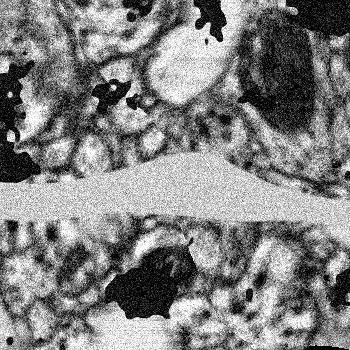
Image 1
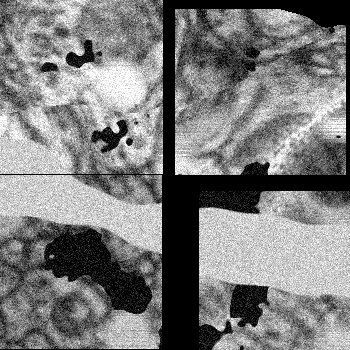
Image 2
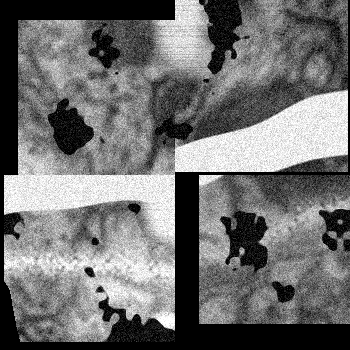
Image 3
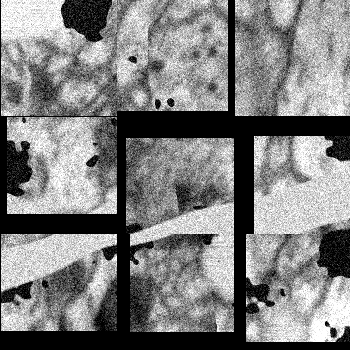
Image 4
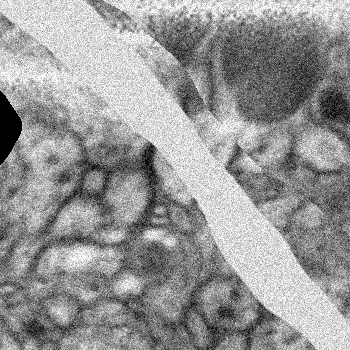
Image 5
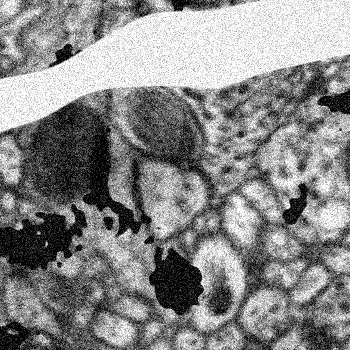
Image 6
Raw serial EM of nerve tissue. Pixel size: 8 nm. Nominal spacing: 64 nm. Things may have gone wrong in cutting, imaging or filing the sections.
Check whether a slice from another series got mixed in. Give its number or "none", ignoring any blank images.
4

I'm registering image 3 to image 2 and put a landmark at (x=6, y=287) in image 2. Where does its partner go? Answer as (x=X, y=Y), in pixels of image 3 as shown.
(x=56, y=304)

